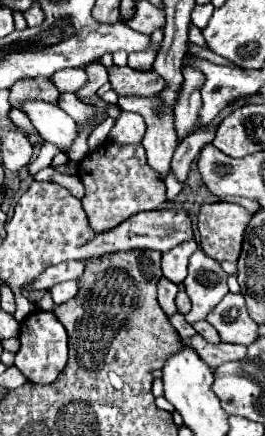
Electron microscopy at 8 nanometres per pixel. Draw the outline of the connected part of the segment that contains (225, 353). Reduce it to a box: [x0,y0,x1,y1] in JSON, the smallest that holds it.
[189,335,247,367]

